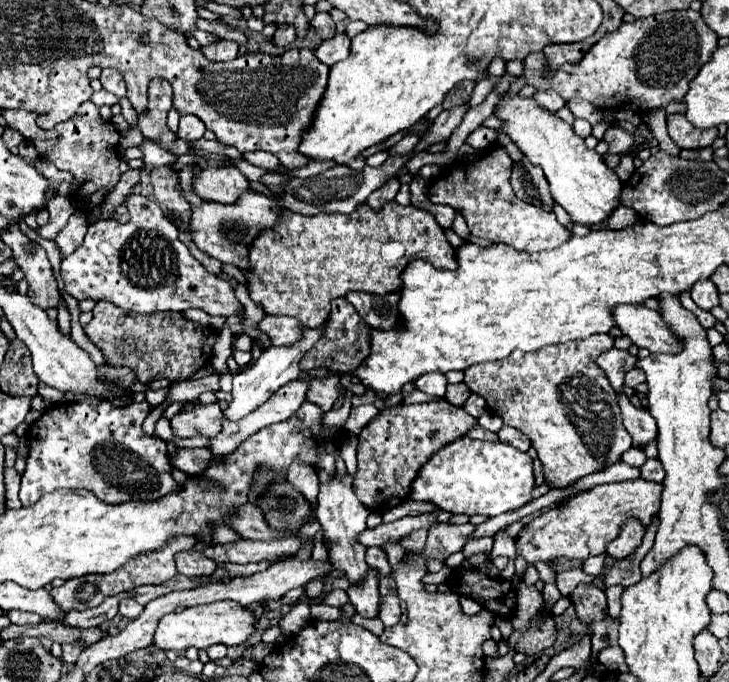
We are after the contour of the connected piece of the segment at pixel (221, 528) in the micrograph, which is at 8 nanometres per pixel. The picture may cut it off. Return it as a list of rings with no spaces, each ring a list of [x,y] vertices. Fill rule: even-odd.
[[[212,524],[214,528],[212,544],[226,544],[241,539],[232,529],[224,524]]]

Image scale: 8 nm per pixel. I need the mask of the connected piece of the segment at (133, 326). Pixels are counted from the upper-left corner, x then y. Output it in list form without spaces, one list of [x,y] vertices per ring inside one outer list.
[[[98,302],[92,310],[94,318],[84,328],[88,338],[102,350],[106,364],[128,366],[134,370],[140,382],[152,380],[188,380],[212,358],[212,348],[218,340],[218,332],[210,326],[186,320],[184,314],[132,314],[112,306],[110,302]]]

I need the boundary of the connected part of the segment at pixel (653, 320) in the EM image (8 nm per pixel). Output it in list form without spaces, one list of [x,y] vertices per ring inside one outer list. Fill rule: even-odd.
[[[622,304],[614,308],[614,322],[638,348],[648,348],[650,352],[672,352],[682,350],[678,338],[662,322],[656,310],[646,306]]]

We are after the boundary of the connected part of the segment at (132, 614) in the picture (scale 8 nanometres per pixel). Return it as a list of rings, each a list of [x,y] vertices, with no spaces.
[[[122,594],[120,596],[120,610],[124,618],[138,618],[142,614],[142,606],[132,598],[132,594]]]

